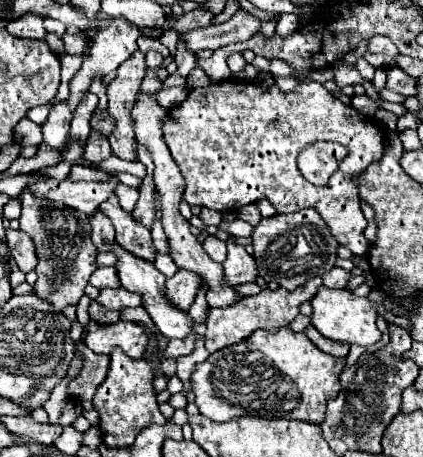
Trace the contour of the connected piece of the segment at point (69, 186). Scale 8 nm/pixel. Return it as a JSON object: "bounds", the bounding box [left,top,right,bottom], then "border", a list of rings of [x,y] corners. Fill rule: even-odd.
{"bounds":[28,175,120,215],"border":[[[108,175],[106,181],[38,181],[28,185],[30,191],[34,191],[38,197],[64,203],[72,209],[78,209],[86,215],[90,215],[94,209],[100,207],[102,201],[106,201],[110,195],[114,195],[114,189],[120,185],[120,179],[114,175]]]}

